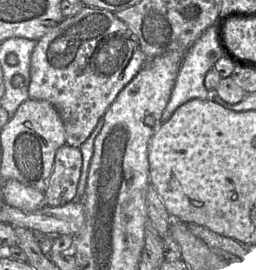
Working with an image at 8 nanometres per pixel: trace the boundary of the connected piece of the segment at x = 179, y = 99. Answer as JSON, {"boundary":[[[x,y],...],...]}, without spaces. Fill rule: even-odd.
{"boundary":[[[213,25],[208,27],[186,52],[179,69],[170,99],[163,111],[161,125],[165,124],[173,113],[188,101],[209,100],[211,94],[206,90],[206,74],[221,58],[215,39]]]}

